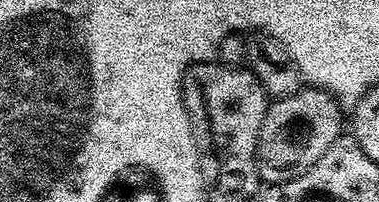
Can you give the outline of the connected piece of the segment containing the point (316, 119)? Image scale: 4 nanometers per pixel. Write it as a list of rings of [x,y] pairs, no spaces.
[[[312,85],[282,99],[273,99],[266,106],[263,125],[257,142],[257,174],[266,184],[285,183],[303,173],[342,134],[343,108],[328,91]]]

